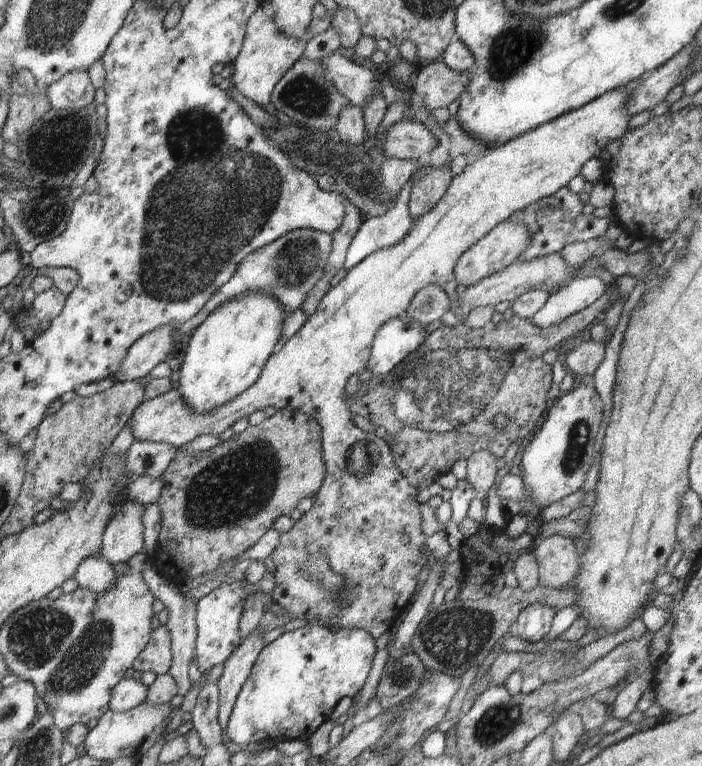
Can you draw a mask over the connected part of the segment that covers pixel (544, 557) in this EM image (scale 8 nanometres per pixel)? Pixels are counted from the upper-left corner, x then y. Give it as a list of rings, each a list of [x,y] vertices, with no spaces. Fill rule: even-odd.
[[[553,535],[543,538],[540,545],[532,545],[530,550],[538,562],[539,585],[552,589],[570,586],[580,568],[580,553],[572,539]]]

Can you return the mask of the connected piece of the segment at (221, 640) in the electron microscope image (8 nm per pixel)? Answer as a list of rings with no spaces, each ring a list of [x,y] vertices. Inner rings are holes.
[[[242,582],[224,583],[219,588],[206,594],[196,604],[196,649],[195,660],[201,672],[211,670],[214,666],[225,663],[241,644],[238,622],[242,616],[242,608],[249,596]]]

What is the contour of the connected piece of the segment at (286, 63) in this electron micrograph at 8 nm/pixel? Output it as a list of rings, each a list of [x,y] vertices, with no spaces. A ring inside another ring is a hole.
[[[260,6],[248,20],[244,43],[238,57],[232,61],[232,86],[260,108],[270,109],[272,92],[290,68],[301,59],[307,42],[294,36],[284,36],[272,17]]]

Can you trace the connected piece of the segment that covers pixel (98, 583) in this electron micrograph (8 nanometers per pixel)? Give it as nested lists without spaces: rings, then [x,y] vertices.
[[[90,556],[78,566],[74,579],[78,583],[78,587],[98,593],[116,585],[116,576],[111,564],[102,558],[96,559],[94,556]]]

